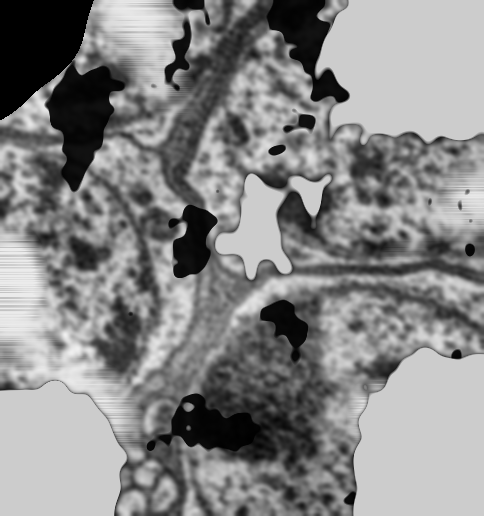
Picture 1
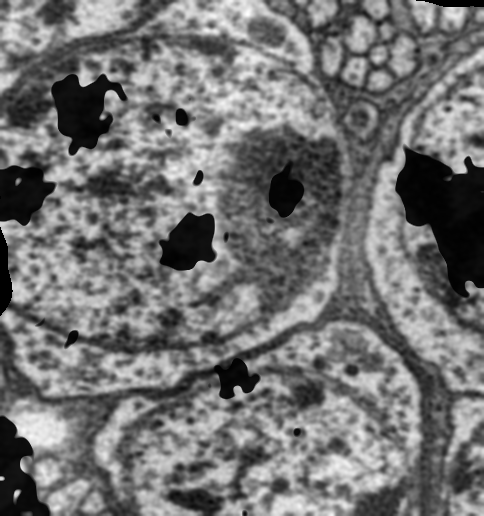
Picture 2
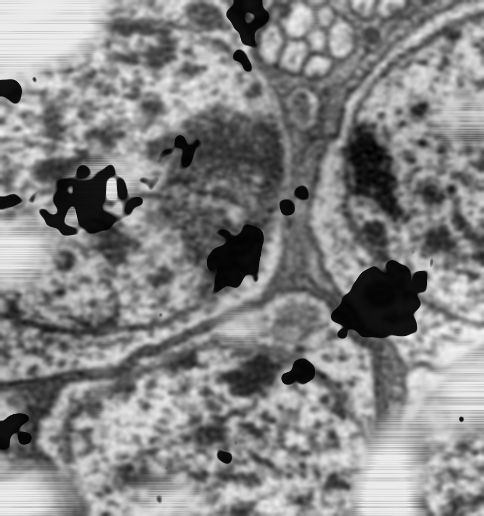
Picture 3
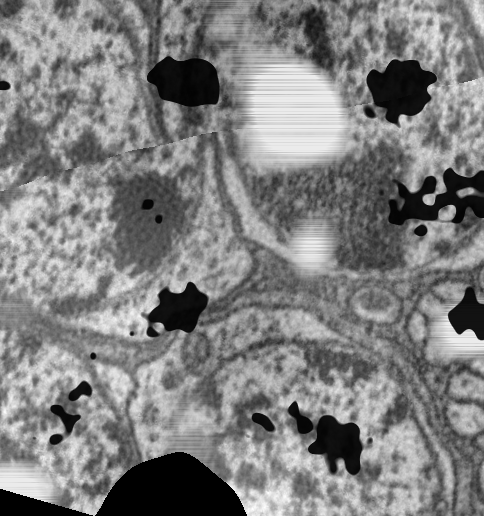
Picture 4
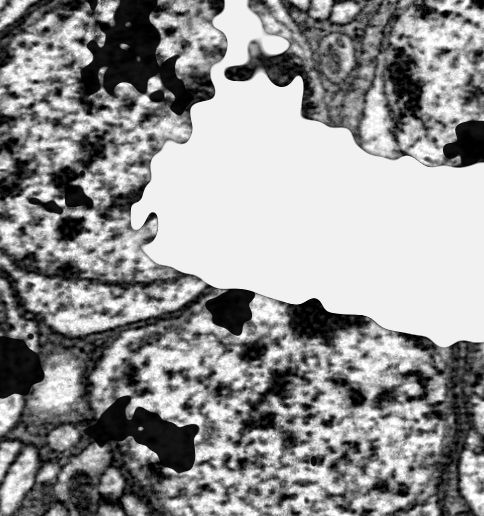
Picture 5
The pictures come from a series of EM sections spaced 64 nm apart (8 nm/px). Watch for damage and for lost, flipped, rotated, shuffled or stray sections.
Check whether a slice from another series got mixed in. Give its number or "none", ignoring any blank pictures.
none

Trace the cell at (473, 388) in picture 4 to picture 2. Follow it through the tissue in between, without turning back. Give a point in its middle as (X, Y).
(425, 12)

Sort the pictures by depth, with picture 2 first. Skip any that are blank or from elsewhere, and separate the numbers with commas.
2, 3, 1, 5, 4

